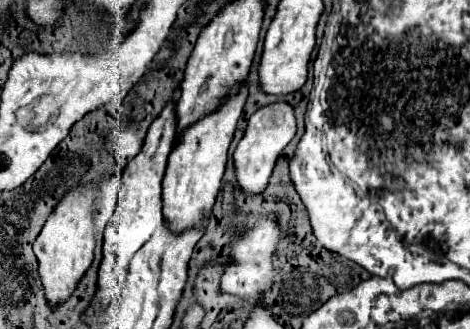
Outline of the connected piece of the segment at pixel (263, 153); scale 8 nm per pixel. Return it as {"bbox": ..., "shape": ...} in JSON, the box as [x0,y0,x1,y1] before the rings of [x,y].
{"bbox":[233,101,295,193],"shape":[[[275,101],[259,107],[247,121],[247,129],[233,153],[237,169],[237,185],[247,193],[261,193],[271,177],[275,161],[283,147],[295,135],[295,109],[287,101]]]}

